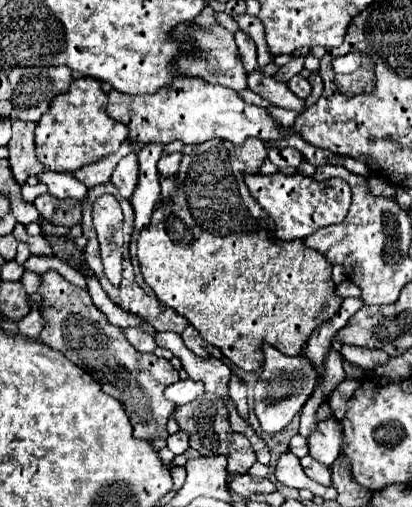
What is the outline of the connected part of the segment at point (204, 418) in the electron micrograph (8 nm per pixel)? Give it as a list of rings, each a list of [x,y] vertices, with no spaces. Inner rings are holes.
[[[204,392],[190,404],[178,406],[174,410],[174,418],[176,418],[180,430],[190,434],[190,448],[198,450],[200,456],[220,456],[222,454],[228,458],[228,466],[226,466],[228,474],[248,474],[250,472],[252,464],[256,462],[256,454],[254,454],[250,440],[246,436],[230,430],[228,410],[226,410],[222,398],[218,398],[216,394]]]

